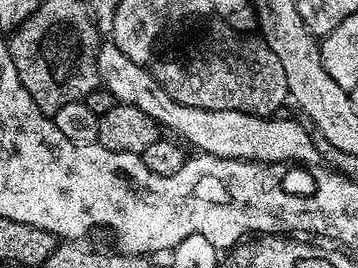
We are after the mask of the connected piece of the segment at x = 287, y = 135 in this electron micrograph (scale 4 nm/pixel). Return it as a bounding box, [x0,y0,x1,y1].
[104,65,317,166]

